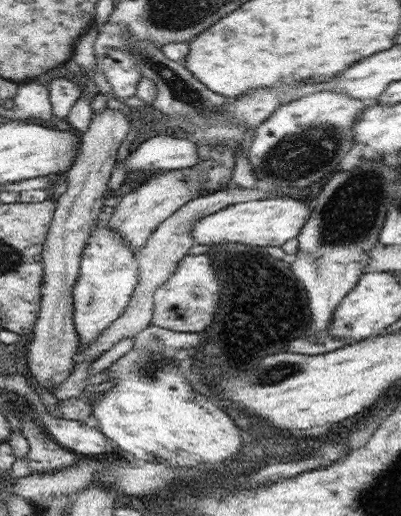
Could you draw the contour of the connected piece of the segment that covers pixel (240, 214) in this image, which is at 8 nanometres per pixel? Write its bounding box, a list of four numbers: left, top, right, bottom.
[191,196,311,247]

